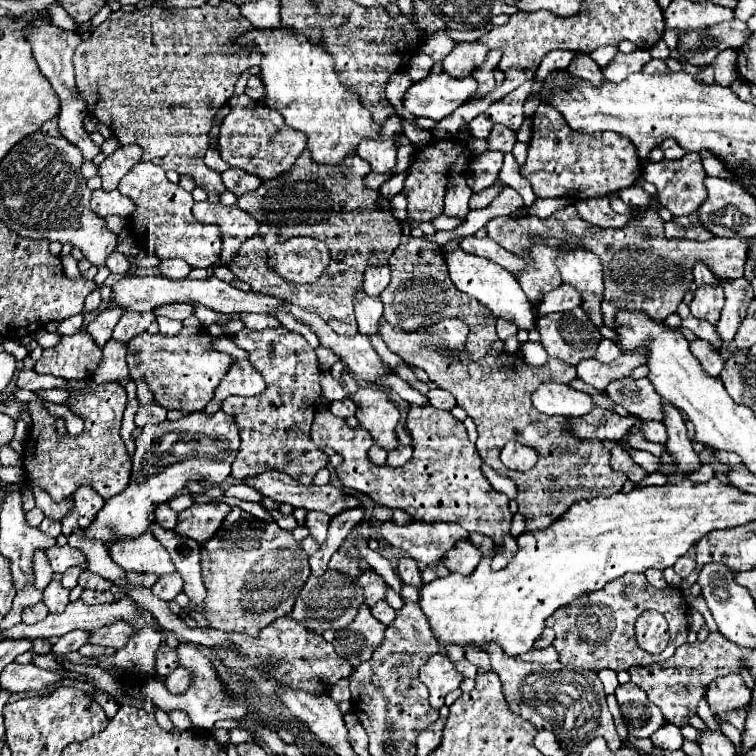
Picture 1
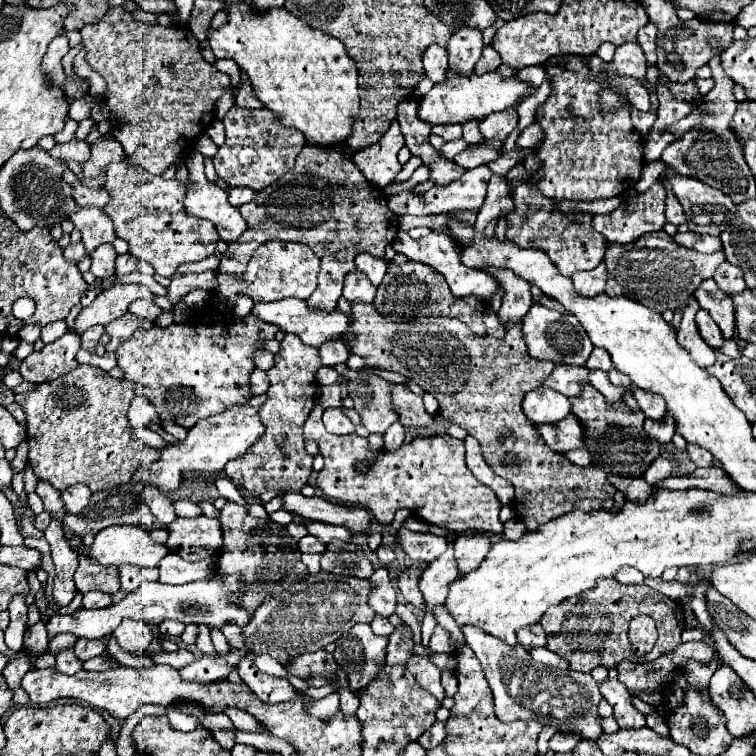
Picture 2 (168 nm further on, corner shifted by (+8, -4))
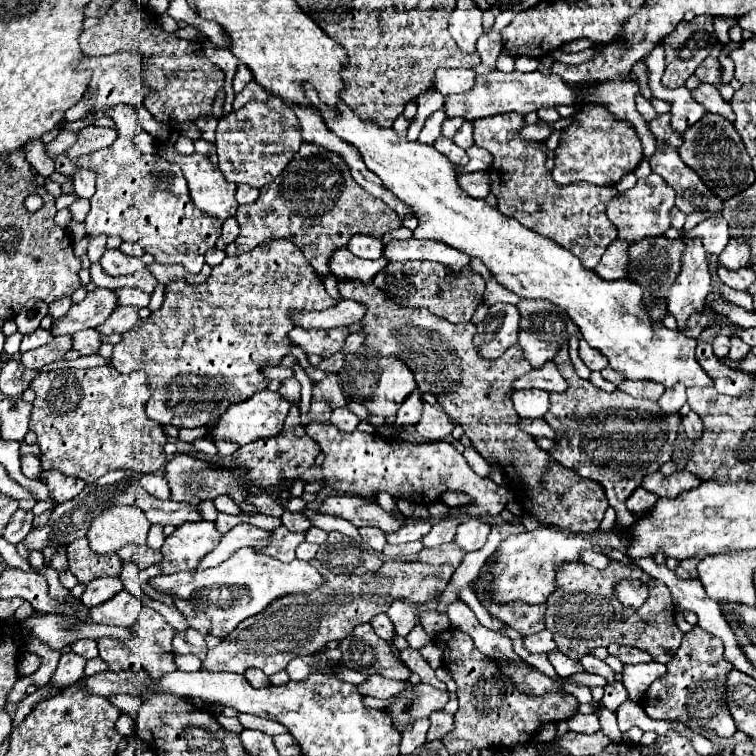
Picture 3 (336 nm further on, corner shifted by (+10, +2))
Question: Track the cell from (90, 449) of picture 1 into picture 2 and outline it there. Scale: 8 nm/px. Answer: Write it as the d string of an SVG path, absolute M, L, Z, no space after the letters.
M79 365L67 375L61 375L49 383L35 385L31 391L15 395L15 401L23 407L27 419L27 443L29 461L39 479L51 481L57 491L69 485L83 483L91 491L101 491L107 487L119 487L127 483L133 473L141 467L149 467L159 461L159 451L151 449L143 441L133 437L133 427L129 425L127 411L135 397L135 383L127 379L113 379L109 373L99 371L91 365Z

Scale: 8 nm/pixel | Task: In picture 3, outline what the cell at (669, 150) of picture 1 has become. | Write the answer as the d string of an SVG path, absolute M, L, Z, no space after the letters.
M707 113L695 125L691 125L683 133L683 145L679 147L681 161L689 165L703 183L721 199L729 199L741 191L745 191L755 181L755 173L751 167L751 157L747 155L741 135L733 127L729 119L717 113Z

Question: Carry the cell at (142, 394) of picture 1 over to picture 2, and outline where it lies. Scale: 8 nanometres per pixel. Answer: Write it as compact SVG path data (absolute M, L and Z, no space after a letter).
M137 395L129 407L129 423L133 427L149 427L151 423L161 425L161 419L159 419L155 407L151 405L151 401L143 395Z

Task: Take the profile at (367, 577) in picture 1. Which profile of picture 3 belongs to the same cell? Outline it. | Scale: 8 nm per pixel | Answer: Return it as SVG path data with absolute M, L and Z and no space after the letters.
M399 599L393 601L387 615L393 621L393 625L397 627L399 637L407 637L409 631L415 627L415 609L411 605L407 605L405 601L399 601Z

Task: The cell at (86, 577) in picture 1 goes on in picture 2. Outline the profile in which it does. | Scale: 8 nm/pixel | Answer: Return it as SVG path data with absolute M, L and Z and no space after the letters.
M89 555L79 557L79 567L75 571L75 583L79 593L89 593L89 591L107 591L107 593L117 593L121 589L119 583L119 567L115 565L101 565Z

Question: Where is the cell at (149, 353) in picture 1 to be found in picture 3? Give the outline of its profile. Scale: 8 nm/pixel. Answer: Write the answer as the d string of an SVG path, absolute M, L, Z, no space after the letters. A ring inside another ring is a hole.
M271 239L239 257L225 257L221 265L212 268L210 277L201 285L171 281L163 307L147 319L137 321L137 325L123 335L115 345L111 365L121 373L145 371L151 387L147 415L153 421L175 425L179 429L209 425L227 409L227 405L245 401L267 387L269 379L263 377L261 369L279 365L281 357L287 355L287 333L293 329L293 323L287 319L289 309L321 311L335 303L337 301L329 297L309 261L305 261L301 249L287 239ZM209 285L221 285L221 289L213 291Z

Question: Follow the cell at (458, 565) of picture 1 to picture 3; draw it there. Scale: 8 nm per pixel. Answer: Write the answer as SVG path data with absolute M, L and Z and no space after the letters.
M467 519L457 527L455 543L463 551L477 551L485 545L489 533L491 533L491 527L483 519Z

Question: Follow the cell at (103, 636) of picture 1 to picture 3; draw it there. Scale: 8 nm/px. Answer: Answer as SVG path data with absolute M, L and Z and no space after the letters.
M79 639L71 645L73 653L85 657L85 659L95 659L99 657L99 647L97 647L97 641L95 639Z

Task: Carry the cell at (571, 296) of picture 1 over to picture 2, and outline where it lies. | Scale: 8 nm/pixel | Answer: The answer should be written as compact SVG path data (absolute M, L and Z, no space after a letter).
M599 263L593 271L575 273L575 289L579 291L579 295L595 297L605 291L605 283L607 283L605 263Z

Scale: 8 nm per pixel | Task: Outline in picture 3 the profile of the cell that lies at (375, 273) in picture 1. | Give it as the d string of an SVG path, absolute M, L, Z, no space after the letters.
M353 235L347 249L361 259L379 259L383 253L383 243L369 235Z

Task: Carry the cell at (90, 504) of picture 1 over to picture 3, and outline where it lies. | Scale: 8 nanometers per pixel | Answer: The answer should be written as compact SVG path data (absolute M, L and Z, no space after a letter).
M45 471L41 481L49 487L49 493L57 503L65 503L65 501L77 497L81 493L81 489L85 487L85 481L81 481L77 477L67 477L57 471Z

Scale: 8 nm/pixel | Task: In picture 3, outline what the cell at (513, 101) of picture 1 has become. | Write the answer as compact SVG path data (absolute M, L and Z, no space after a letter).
M503 113L503 115L493 115L485 117L481 121L473 121L473 135L475 135L475 145L487 149L493 155L493 165L489 167L491 173L491 193L497 197L497 207L501 209L501 213L511 215L513 219L517 219L523 227L553 239L555 243L559 243L561 247L573 251L583 263L587 263L587 269L593 269L601 255L605 253L605 249L617 239L617 229L615 225L605 217L605 207L607 201L613 199L617 195L615 187L597 187L597 185L589 185L589 183L573 183L567 187L555 185L551 179L551 173L545 169L545 149L541 149L541 145L537 141L525 141L517 135L517 131L525 125L523 115L519 113Z

